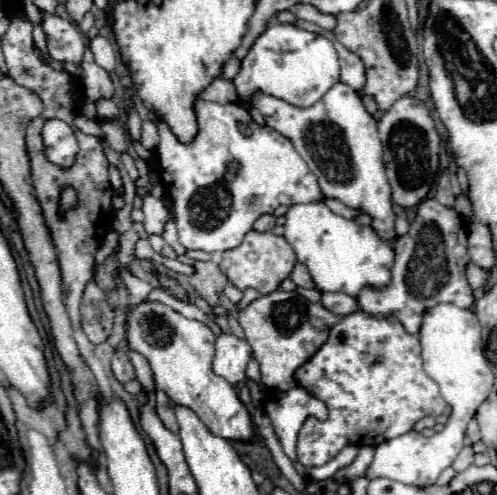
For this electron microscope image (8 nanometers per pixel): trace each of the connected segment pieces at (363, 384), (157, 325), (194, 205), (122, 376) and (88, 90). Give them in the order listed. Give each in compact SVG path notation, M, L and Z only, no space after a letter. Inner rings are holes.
M357 310L341 318L341 322L331 328L329 340L317 350L317 354L307 364L303 364L295 372L295 378L301 382L301 386L309 394L323 400L329 408L327 420L321 422L321 420L309 418L305 420L299 432L297 462L301 462L307 468L323 466L325 462L335 458L345 444L377 446L389 438L407 434L415 426L415 422L421 420L423 416L437 418L441 414L447 414L447 416L451 414L449 404L439 394L439 386L423 372L419 336L405 332L401 322L391 316L377 318L377 316L369 316L363 310Z
M141 302L127 312L127 344L145 356L153 370L153 380L173 404L191 408L201 422L225 440L251 440L255 430L247 408L239 400L235 388L211 370L215 356L215 334L209 326L189 320L161 302Z
M195 102L199 132L191 144L181 144L165 122L157 122L161 142L157 146L159 172L167 196L173 200L179 242L187 250L205 250L205 252L225 252L237 248L243 236L253 228L253 222L263 214L273 214L279 206L293 206L301 202L323 200L323 192L317 184L315 174L309 170L305 160L297 154L291 140L279 134L269 126L257 124L247 108L239 104L217 104L217 102ZM237 122L251 126L251 136L243 136L237 130Z
M119 348L119 350L115 352L115 356L113 356L113 360L111 360L111 368L113 368L115 378L117 378L121 384L125 384L125 382L129 382L129 380L135 378L133 364L131 364L131 360L129 360L129 356L127 356L127 352L125 352L123 348Z
M89 48L83 56L81 70L83 70L83 90L85 90L87 100L97 102L101 98L113 96L113 82L111 82L109 74L93 60L93 54Z

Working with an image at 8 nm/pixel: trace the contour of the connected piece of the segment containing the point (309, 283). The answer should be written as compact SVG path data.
M297 264L297 266L293 268L293 272L291 272L289 278L291 278L297 286L301 286L301 288L315 288L313 278L311 278L309 270L307 270L303 264Z

